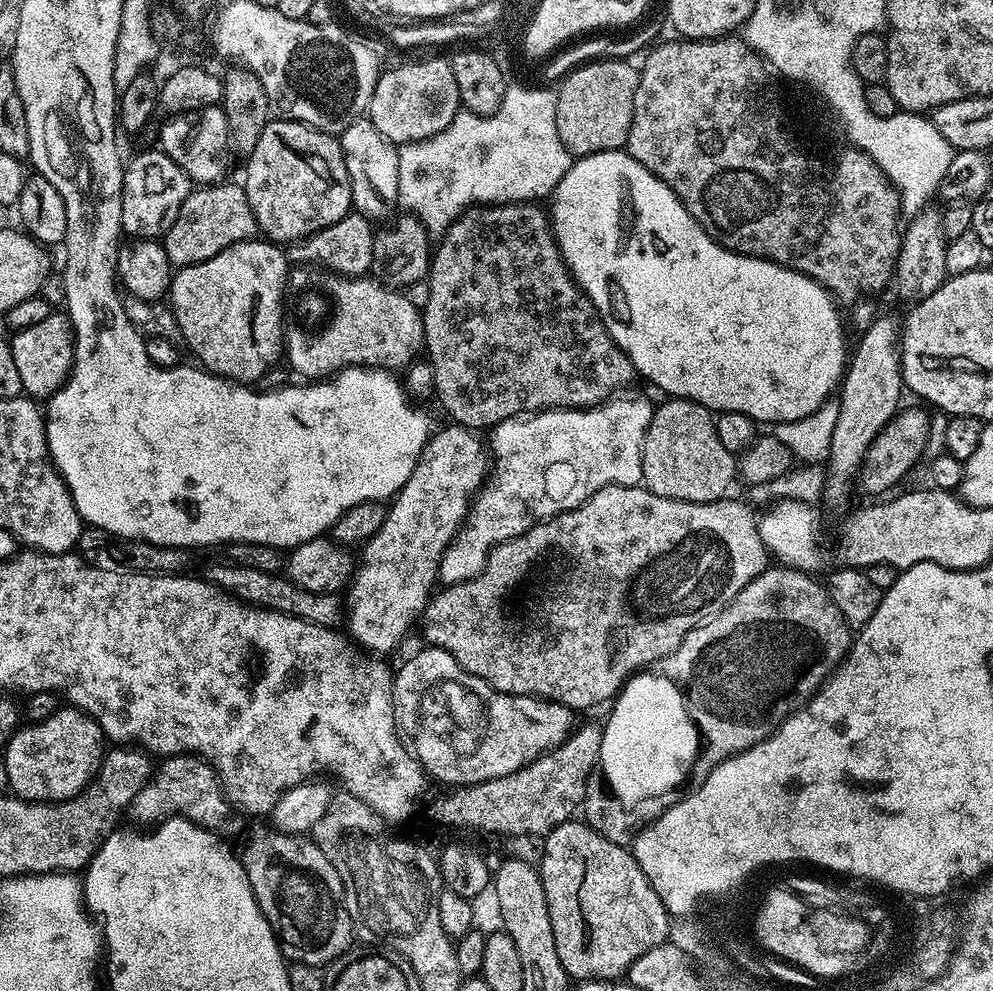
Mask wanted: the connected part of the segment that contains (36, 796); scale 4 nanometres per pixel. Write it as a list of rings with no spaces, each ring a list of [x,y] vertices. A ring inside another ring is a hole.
[[[64,706],[50,718],[27,726],[16,731],[2,748],[8,788],[19,799],[33,802],[55,802],[77,796],[100,771],[104,760],[106,737],[100,724],[77,707]]]

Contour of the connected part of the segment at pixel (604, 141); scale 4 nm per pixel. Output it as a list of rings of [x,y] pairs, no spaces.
[[[600,58],[573,68],[559,81],[555,89],[558,138],[562,138],[562,146],[566,146],[573,158],[599,152],[615,152],[627,145],[630,122],[634,118],[634,90],[638,90],[640,81],[639,71],[635,67],[632,69],[630,64],[627,59]]]

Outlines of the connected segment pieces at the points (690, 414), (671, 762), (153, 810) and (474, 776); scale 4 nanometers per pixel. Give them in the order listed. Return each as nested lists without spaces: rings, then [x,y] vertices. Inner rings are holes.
[[[671,397],[665,403],[658,404],[652,414],[650,426],[643,442],[643,487],[659,497],[671,500],[693,501],[695,504],[723,499],[729,492],[733,480],[738,474],[738,462],[735,453],[730,452],[718,439],[715,417],[708,408],[693,400]]]
[[[651,672],[635,673],[625,681],[601,729],[599,767],[610,784],[609,791],[626,804],[666,796],[687,781],[699,756],[700,735],[689,718],[680,688],[661,673]]]
[[[181,754],[178,756],[169,756],[163,761],[164,764],[153,771],[152,776],[148,780],[148,784],[138,794],[138,798],[134,800],[130,809],[130,816],[136,820],[141,820],[141,825],[155,826],[163,821],[173,818],[188,820],[192,824],[197,824],[199,828],[207,828],[209,830],[219,829],[219,824],[228,816],[228,808],[230,809],[230,801],[224,791],[224,785],[220,783],[220,775],[216,773],[216,769],[208,763],[207,760],[195,754]]]
[[[424,646],[424,649],[414,652],[400,669],[398,667],[395,669],[392,682],[404,684],[408,678],[414,678],[410,684],[406,682],[406,686],[416,686],[418,682],[418,688],[420,688],[420,682],[424,686],[424,672],[430,672],[430,670],[432,670],[430,680],[454,678],[462,682],[466,690],[474,692],[474,706],[458,708],[458,710],[454,708],[454,722],[470,724],[473,729],[458,730],[458,736],[466,736],[466,744],[462,746],[472,746],[470,752],[464,752],[462,756],[462,774],[470,774],[468,776],[470,784],[481,784],[487,780],[502,778],[506,774],[514,774],[531,760],[537,760],[539,756],[551,752],[553,748],[564,743],[573,731],[573,709],[567,708],[564,704],[556,704],[553,700],[536,696],[510,696],[507,692],[500,692],[497,688],[489,686],[482,678],[461,668],[459,662],[449,652],[435,646]],[[464,710],[470,716],[466,716]],[[480,716],[484,719],[484,725],[481,728]]]

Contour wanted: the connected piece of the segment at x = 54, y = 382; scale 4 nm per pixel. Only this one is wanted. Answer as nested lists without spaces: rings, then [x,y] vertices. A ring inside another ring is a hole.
[[[53,310],[50,318],[29,328],[21,328],[11,337],[14,363],[22,377],[24,392],[37,402],[47,401],[59,390],[68,373],[72,371],[72,361],[76,359],[76,336],[72,333],[72,321],[63,311]]]

